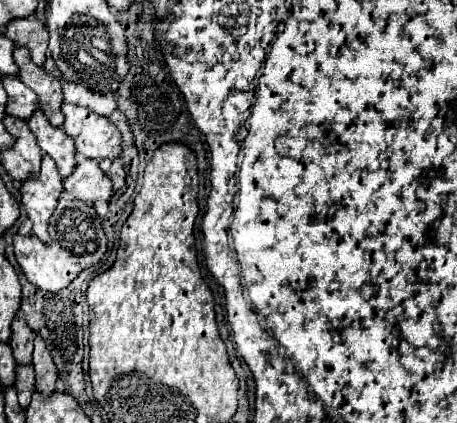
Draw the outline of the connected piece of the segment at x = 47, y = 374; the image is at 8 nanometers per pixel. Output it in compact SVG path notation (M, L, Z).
M35 334L35 350L33 350L33 366L35 366L35 388L41 394L55 392L57 382L57 368L53 364L53 358L39 334Z

